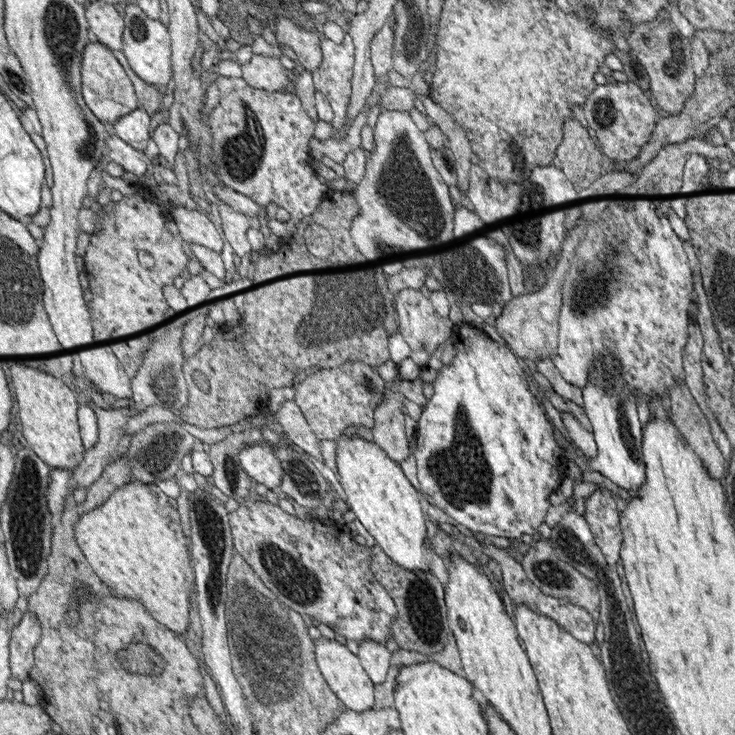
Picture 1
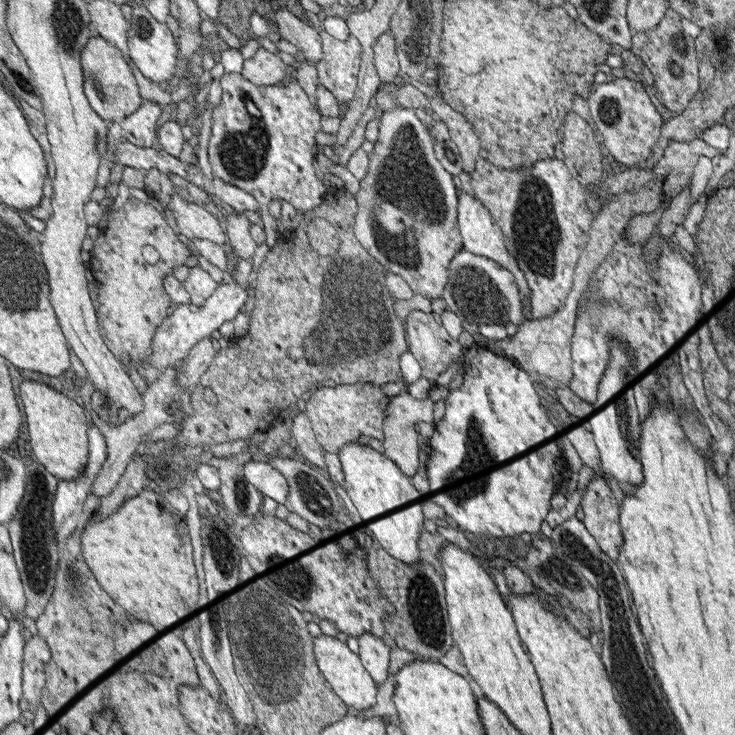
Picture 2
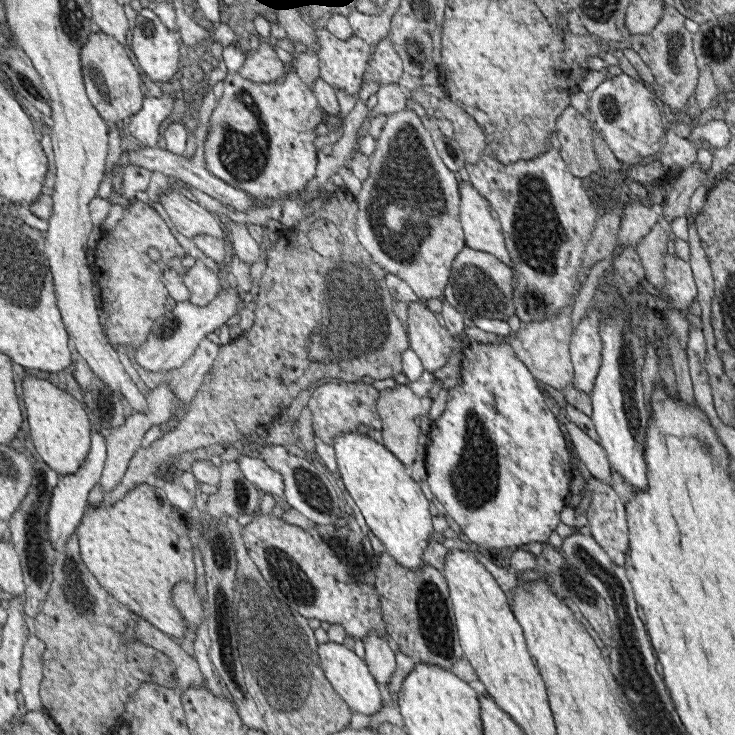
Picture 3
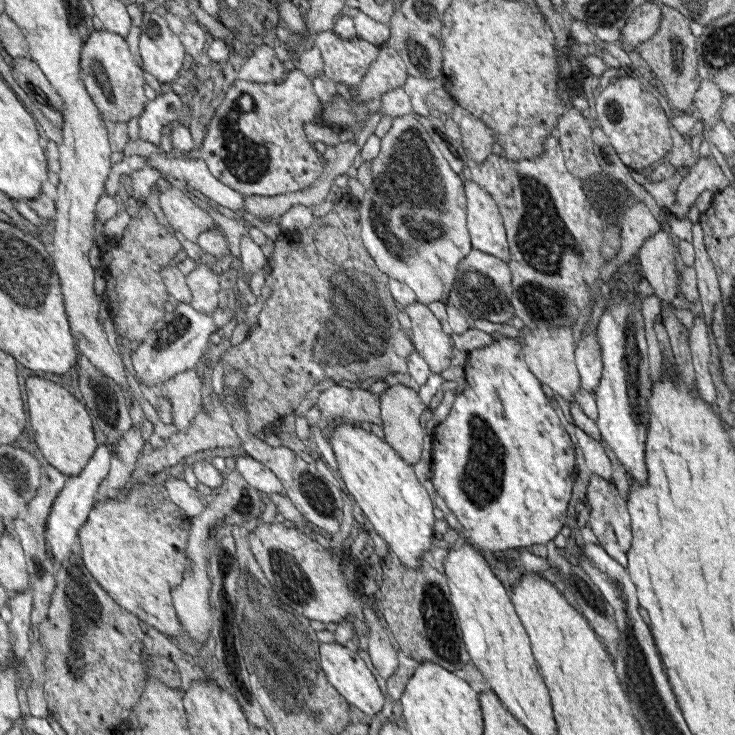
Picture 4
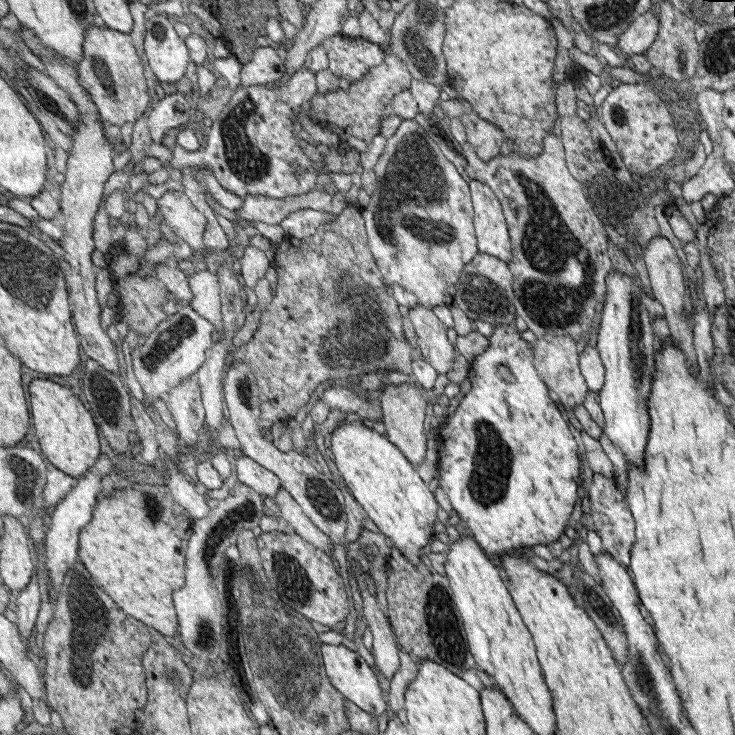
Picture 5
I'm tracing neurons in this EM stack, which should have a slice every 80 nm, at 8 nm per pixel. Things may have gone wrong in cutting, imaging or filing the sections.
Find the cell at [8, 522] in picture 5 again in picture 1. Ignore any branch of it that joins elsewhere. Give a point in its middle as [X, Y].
[0, 572]

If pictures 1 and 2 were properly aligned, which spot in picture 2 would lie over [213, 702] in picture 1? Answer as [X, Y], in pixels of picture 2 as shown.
[210, 698]

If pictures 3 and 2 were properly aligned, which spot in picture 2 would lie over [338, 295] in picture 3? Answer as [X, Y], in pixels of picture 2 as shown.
[340, 299]

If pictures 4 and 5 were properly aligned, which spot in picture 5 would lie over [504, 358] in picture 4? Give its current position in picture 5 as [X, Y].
[504, 358]

